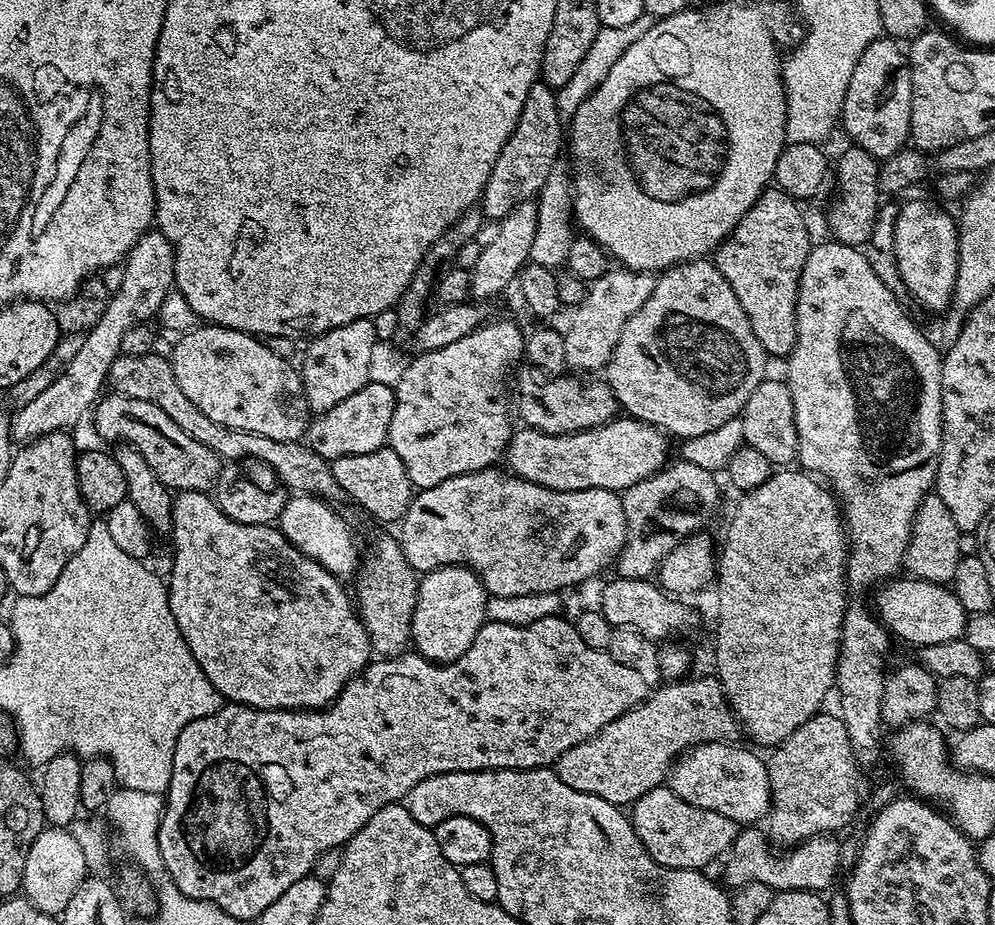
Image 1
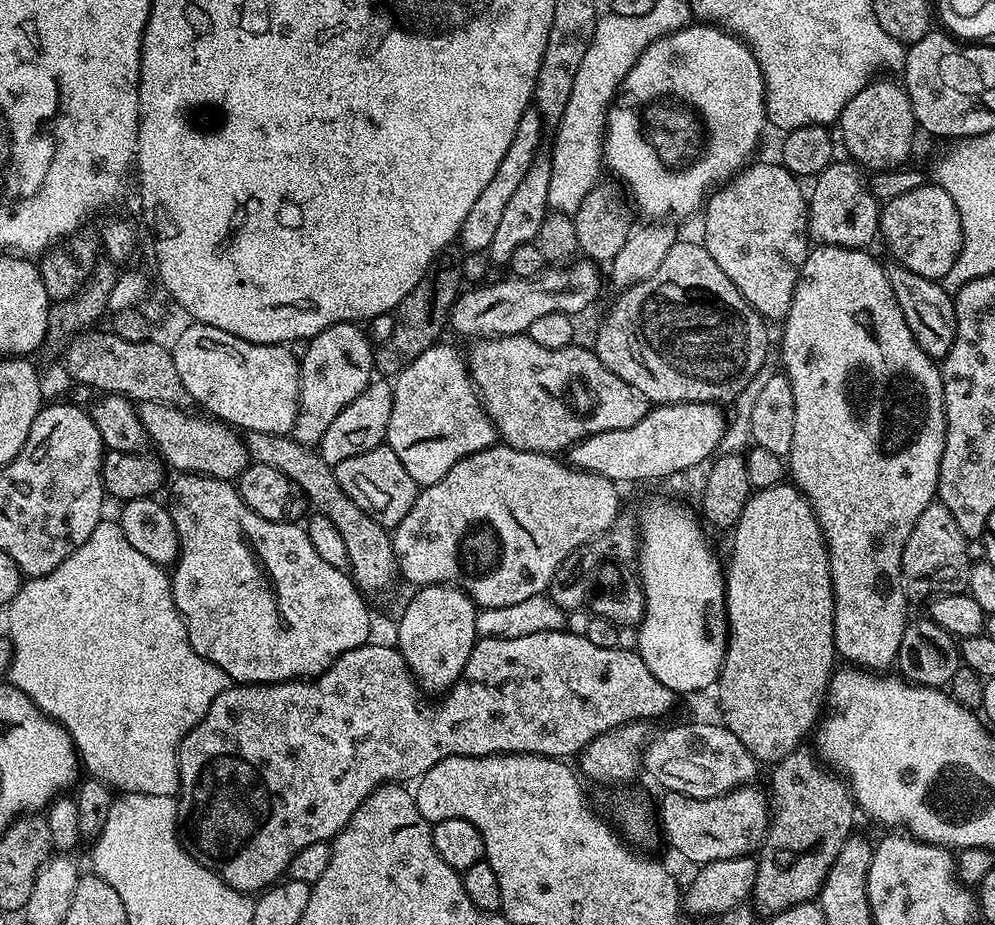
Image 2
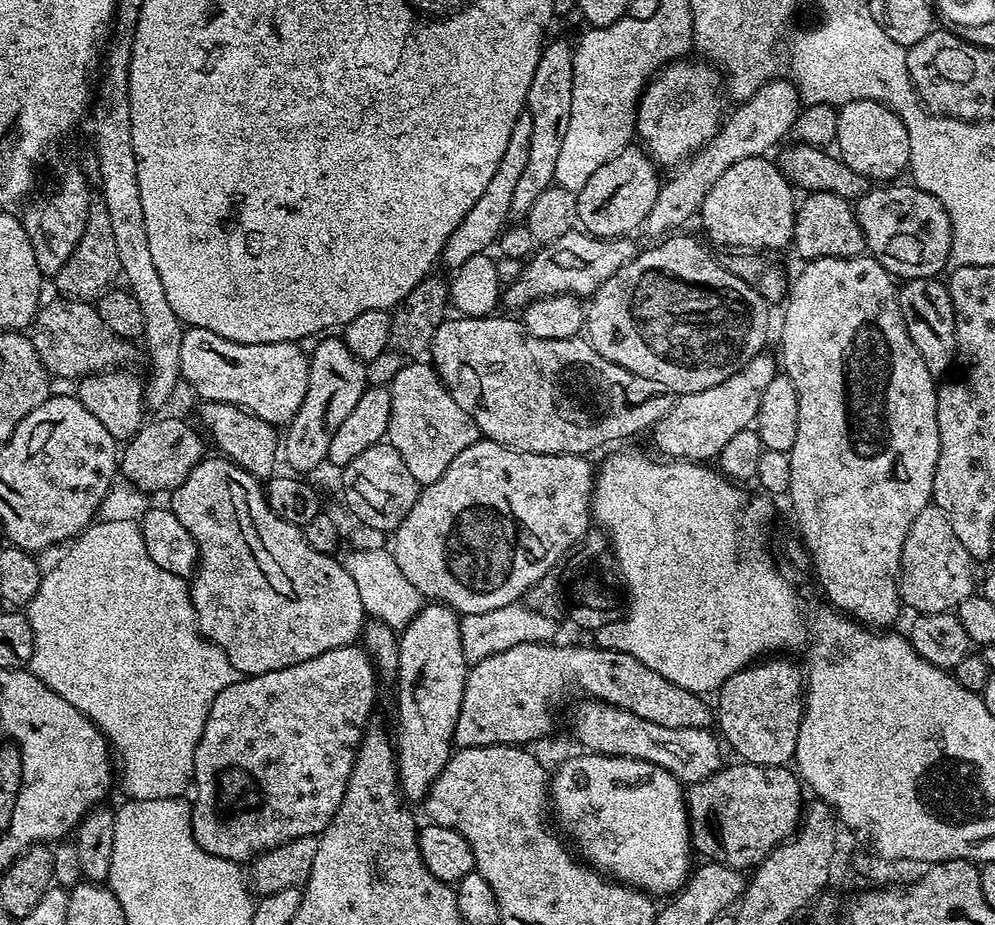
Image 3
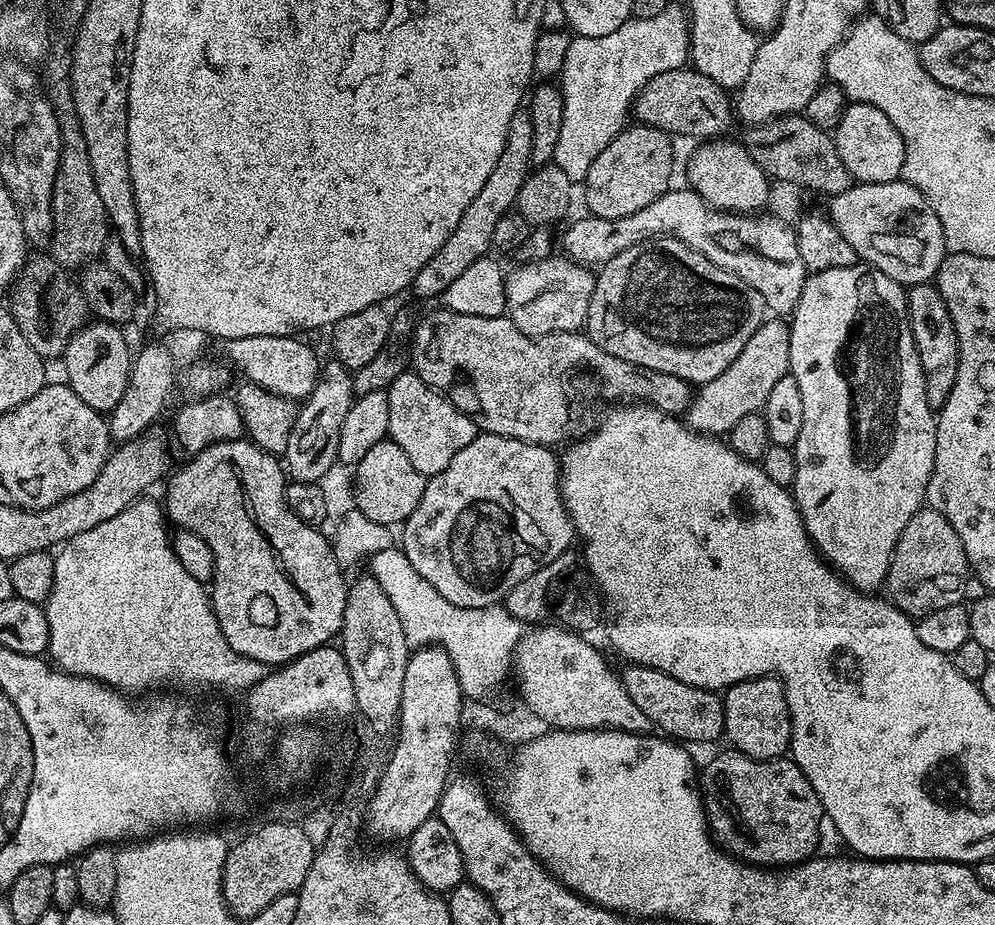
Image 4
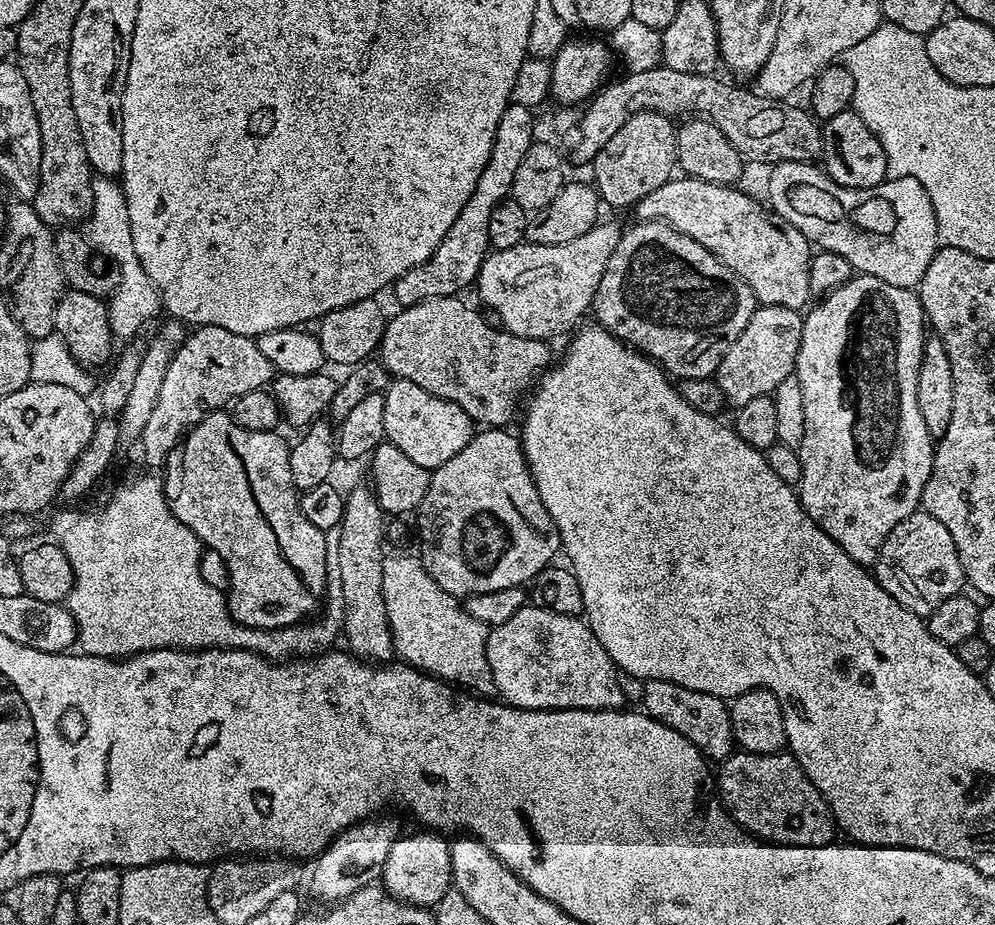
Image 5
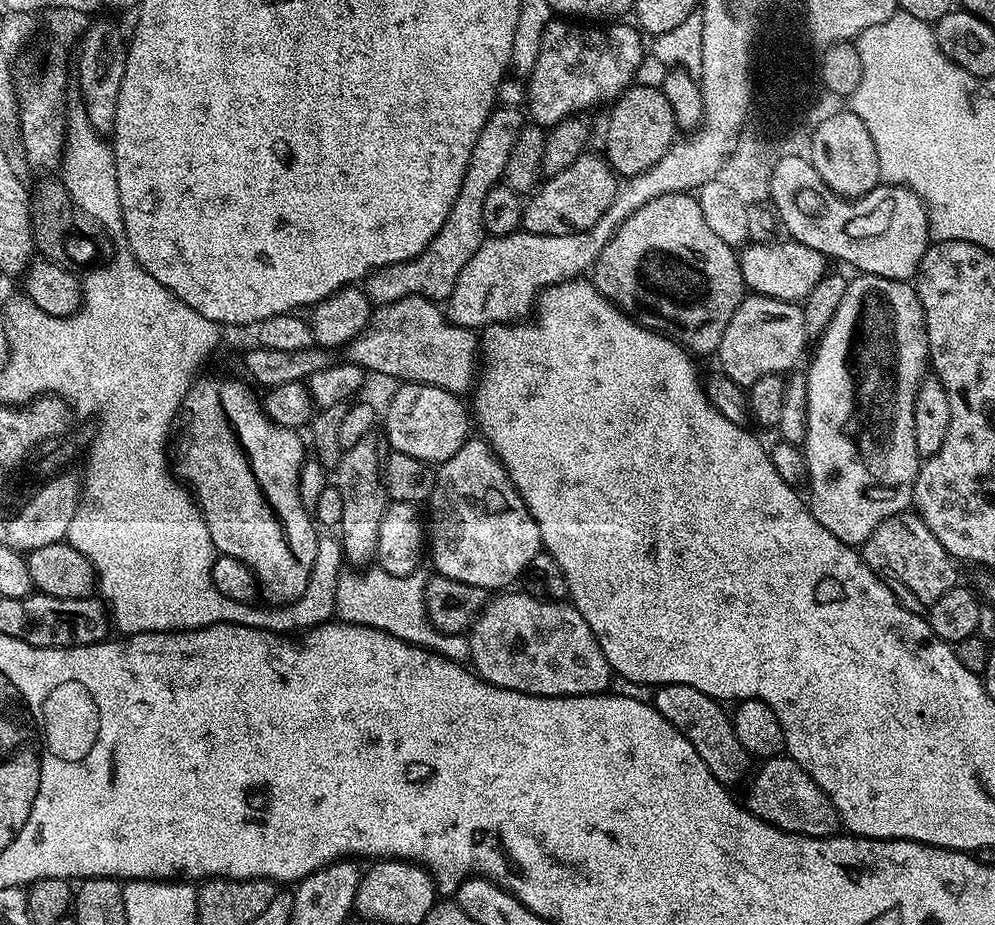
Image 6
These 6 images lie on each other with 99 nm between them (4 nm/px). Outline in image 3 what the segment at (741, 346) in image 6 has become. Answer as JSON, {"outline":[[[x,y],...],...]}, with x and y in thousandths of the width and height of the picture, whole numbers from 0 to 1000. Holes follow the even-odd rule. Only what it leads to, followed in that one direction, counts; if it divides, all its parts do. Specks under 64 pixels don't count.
{"outline":[[[772,384],[759,385],[746,396],[746,400],[734,404],[730,413],[722,413],[722,417],[714,417],[714,422],[680,427],[675,434],[675,442],[654,464],[653,472],[660,484],[658,488],[671,495],[701,499],[715,498],[712,497],[715,493],[716,496],[723,494],[726,482],[730,482],[742,465],[757,462],[760,457],[766,426],[782,404],[781,386]]]}

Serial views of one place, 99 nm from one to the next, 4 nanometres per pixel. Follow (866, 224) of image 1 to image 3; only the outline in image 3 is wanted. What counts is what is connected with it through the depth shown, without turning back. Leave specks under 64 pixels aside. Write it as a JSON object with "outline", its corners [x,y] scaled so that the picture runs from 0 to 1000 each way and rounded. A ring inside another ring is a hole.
{"outline":[[[813,208],[803,217],[795,265],[811,283],[822,279],[858,279],[870,272],[868,245],[860,236],[857,217],[833,208]]]}

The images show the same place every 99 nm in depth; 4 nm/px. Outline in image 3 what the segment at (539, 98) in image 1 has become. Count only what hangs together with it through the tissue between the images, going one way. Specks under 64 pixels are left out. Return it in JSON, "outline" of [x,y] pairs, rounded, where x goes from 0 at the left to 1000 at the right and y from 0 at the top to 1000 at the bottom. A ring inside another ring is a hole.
{"outline":[[[530,123],[523,125],[521,132],[517,132],[517,142],[513,144],[513,155],[509,157],[509,166],[505,166],[505,175],[501,175],[501,184],[496,184],[496,189],[492,192],[488,205],[484,205],[480,218],[476,218],[476,223],[472,223],[468,236],[464,236],[464,240],[456,249],[456,253],[452,253],[452,257],[448,257],[444,285],[447,285],[451,292],[460,291],[477,276],[489,274],[493,269],[493,264],[495,267],[502,261],[503,252],[507,250],[515,234],[513,217],[517,211],[521,192],[529,179],[531,168],[533,168],[534,135],[535,130]]]}

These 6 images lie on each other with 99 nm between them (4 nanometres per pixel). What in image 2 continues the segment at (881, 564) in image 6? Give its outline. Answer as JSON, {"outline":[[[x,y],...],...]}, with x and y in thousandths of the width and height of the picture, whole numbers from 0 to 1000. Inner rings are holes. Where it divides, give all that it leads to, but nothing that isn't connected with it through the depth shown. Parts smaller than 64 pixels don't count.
{"outline":[[[938,543],[931,547],[931,551],[923,556],[915,582],[911,582],[911,595],[907,595],[907,616],[916,639],[932,642],[970,639],[975,613],[973,588],[967,573],[963,573],[963,564],[959,564],[959,556],[955,556],[950,545]]]}

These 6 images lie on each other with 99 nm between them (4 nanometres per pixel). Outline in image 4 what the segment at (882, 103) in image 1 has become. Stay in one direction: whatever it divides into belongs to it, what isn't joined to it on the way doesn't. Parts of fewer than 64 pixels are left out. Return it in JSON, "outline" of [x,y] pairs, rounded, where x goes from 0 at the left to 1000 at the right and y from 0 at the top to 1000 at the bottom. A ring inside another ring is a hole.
{"outline":[[[853,111],[838,141],[842,171],[854,184],[857,196],[865,199],[889,199],[907,191],[909,155],[894,128],[873,112]]]}

